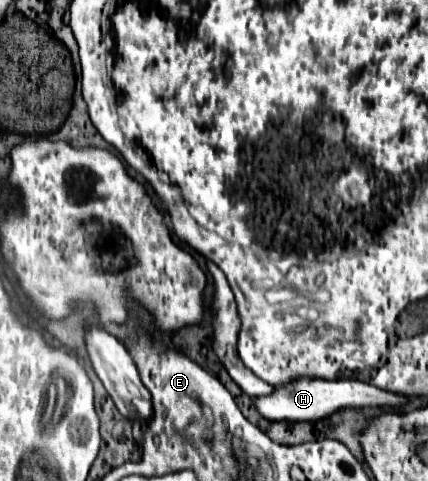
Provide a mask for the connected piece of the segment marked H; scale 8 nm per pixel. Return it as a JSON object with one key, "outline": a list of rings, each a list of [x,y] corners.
{"outline":[[[292,378],[284,386],[274,386],[274,392],[268,396],[252,398],[258,414],[266,420],[320,420],[330,416],[340,408],[364,408],[364,406],[400,406],[404,398],[400,394],[392,394],[380,390],[372,384],[360,380],[322,380],[322,378]]]}

